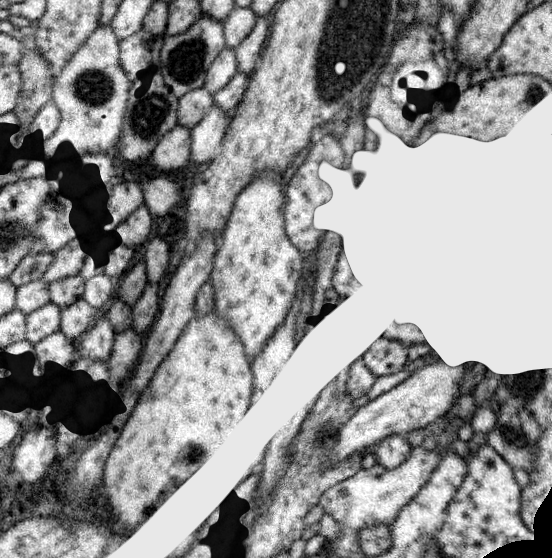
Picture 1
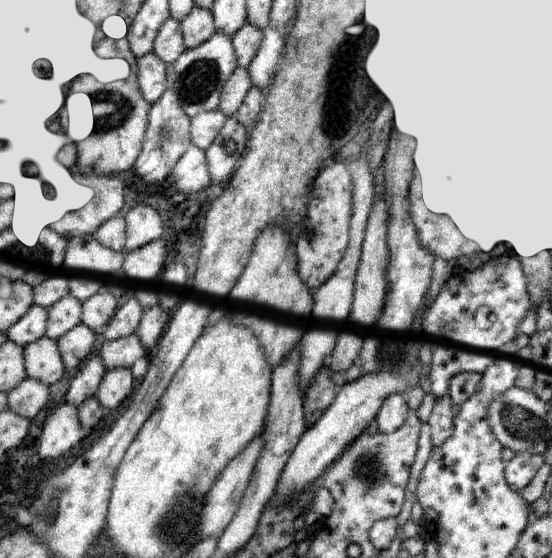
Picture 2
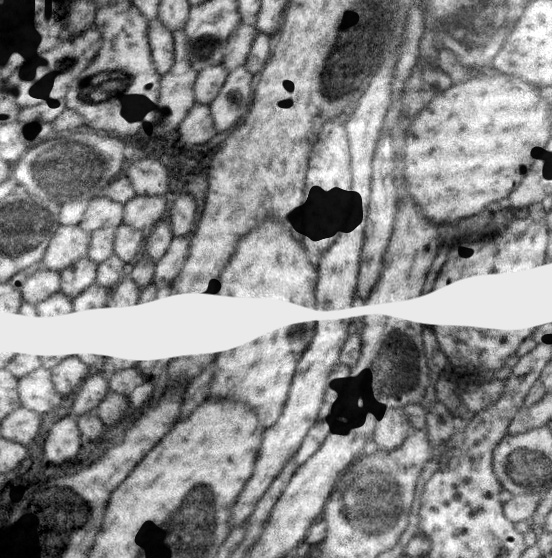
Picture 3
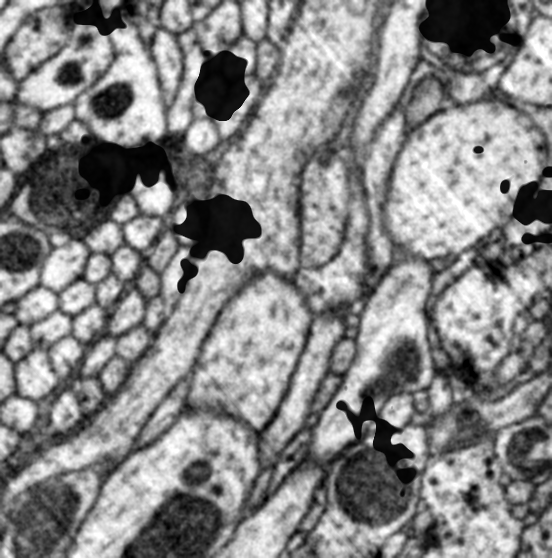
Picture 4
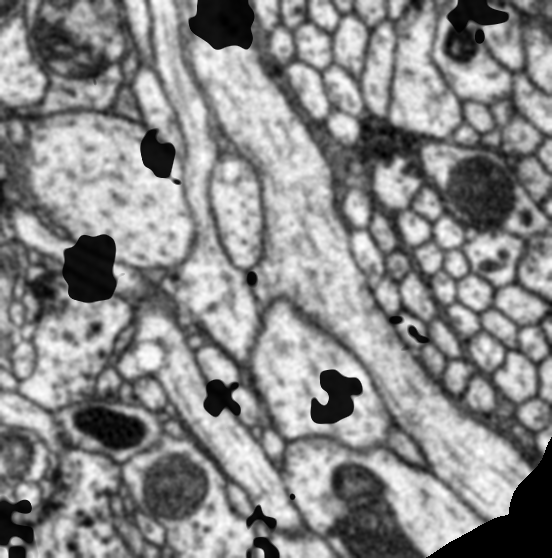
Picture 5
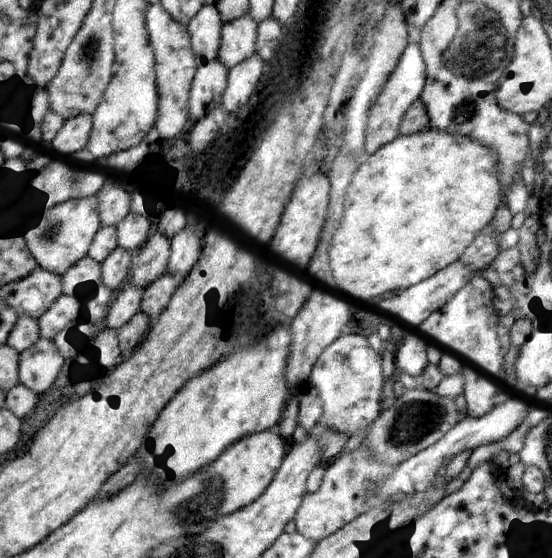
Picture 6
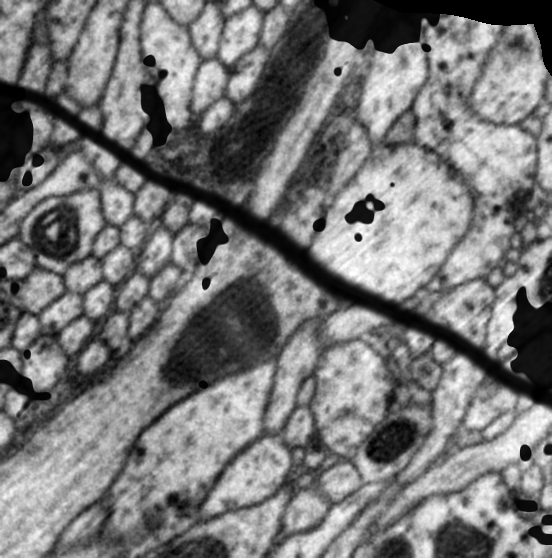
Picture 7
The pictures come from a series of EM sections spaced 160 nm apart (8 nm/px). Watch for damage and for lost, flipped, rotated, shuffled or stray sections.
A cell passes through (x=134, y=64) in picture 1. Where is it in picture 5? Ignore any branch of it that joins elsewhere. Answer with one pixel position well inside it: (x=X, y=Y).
(x=375, y=77)

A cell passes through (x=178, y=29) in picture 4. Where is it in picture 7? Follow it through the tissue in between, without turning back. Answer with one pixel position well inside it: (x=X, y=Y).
(x=185, y=1)

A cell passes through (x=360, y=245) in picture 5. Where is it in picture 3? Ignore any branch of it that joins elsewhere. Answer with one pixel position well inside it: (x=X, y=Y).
(x=168, y=268)

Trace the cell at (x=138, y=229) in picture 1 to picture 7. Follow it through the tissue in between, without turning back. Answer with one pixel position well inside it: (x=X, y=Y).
(x=155, y=198)

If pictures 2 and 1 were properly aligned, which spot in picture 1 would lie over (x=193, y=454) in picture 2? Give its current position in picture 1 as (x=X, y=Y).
(x=175, y=455)

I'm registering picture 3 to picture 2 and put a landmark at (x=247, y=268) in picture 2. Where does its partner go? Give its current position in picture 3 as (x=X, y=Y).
(x=251, y=223)

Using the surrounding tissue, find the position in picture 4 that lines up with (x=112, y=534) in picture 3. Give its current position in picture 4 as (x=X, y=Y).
(x=112, y=521)

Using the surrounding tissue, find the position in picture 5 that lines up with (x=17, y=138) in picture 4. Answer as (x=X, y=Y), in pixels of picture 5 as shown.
(x=534, y=138)

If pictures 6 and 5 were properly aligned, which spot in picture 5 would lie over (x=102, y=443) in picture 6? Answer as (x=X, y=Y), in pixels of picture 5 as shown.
(x=454, y=453)

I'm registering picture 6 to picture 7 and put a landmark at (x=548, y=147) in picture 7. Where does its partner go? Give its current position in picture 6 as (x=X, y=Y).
(x=551, y=142)

